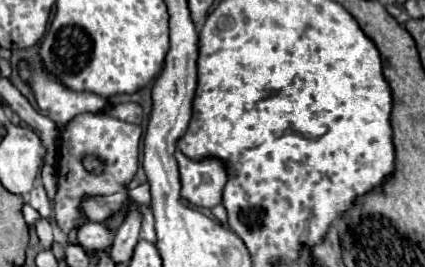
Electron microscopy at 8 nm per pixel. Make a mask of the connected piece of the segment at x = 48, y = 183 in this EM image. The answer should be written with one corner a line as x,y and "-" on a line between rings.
44,163
41,170
41,179
43,180
47,195
53,203
57,191
57,172
55,171
55,168

